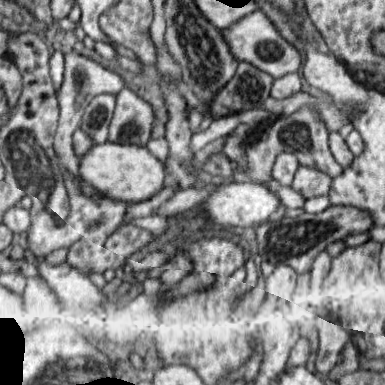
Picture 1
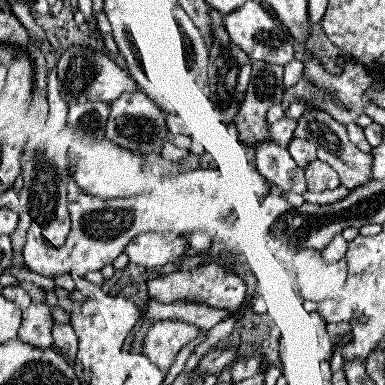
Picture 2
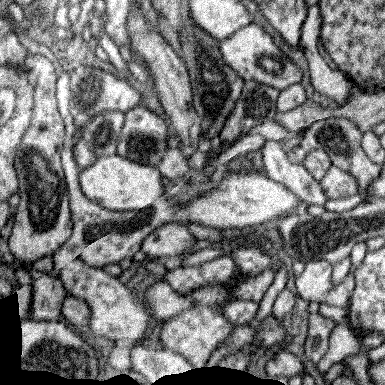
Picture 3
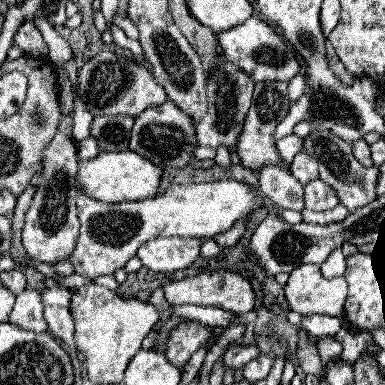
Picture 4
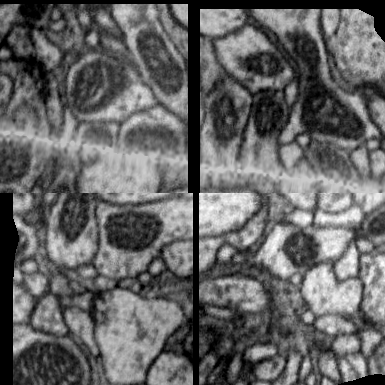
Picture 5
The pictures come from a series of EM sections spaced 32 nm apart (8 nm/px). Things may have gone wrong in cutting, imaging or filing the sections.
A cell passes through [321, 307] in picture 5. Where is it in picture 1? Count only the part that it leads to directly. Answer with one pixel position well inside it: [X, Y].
[279, 287]

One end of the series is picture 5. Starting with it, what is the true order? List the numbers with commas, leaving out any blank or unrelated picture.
5, 4, 2, 3, 1

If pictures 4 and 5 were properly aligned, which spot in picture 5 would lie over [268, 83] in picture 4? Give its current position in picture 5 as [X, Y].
[266, 91]

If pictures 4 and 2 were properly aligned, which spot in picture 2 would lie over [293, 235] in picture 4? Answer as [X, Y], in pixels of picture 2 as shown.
[291, 218]

